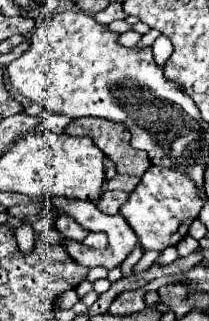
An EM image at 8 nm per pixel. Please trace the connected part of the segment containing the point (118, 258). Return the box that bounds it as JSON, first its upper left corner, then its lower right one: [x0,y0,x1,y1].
[66,222,138,270]

